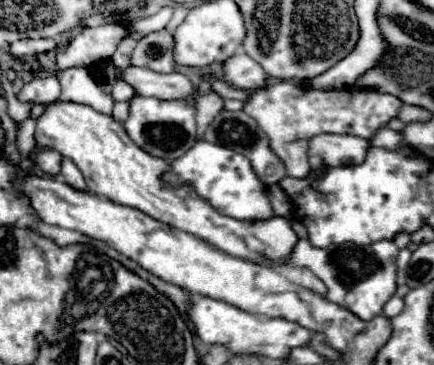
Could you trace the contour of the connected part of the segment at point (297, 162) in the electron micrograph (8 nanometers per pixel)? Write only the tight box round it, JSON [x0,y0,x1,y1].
[244,82,402,178]

